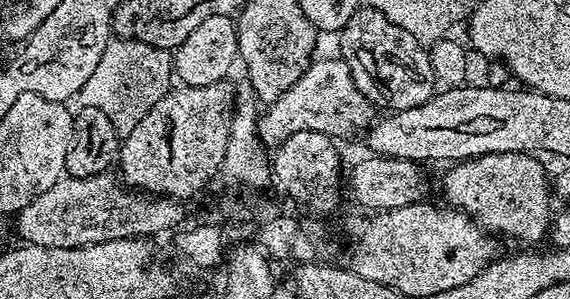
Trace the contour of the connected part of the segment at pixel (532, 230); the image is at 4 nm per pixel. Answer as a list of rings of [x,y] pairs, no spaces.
[[[491,153],[481,157],[471,157],[469,161],[453,164],[444,177],[444,193],[451,204],[460,212],[468,214],[485,234],[513,237],[516,241],[545,240],[550,229],[550,177],[544,174],[537,158],[530,153]]]

